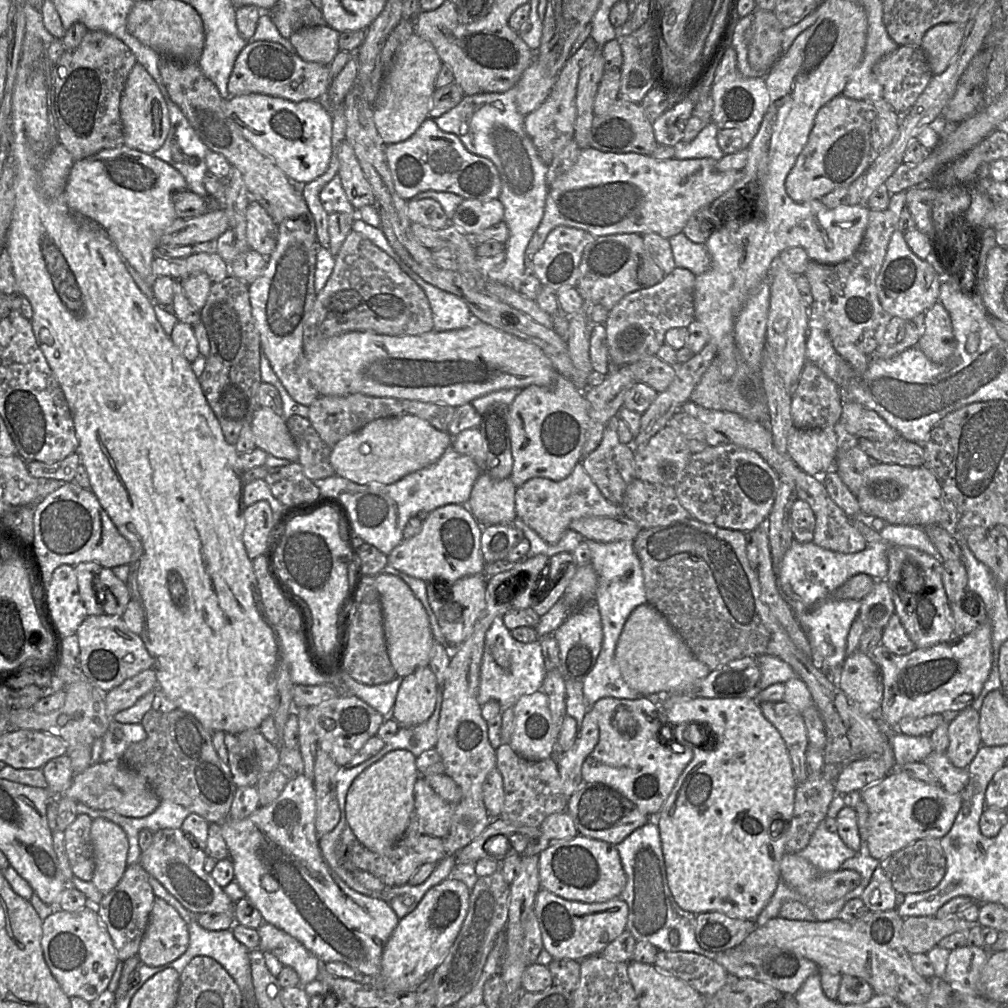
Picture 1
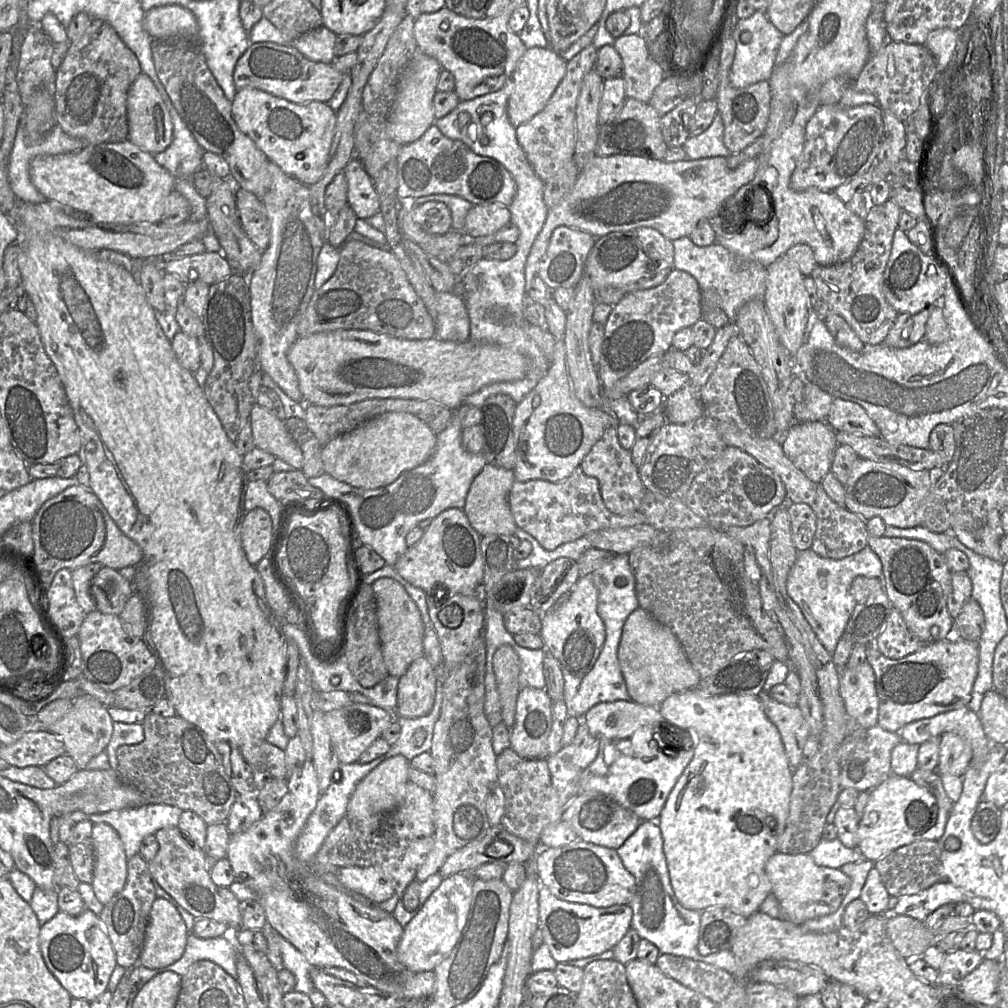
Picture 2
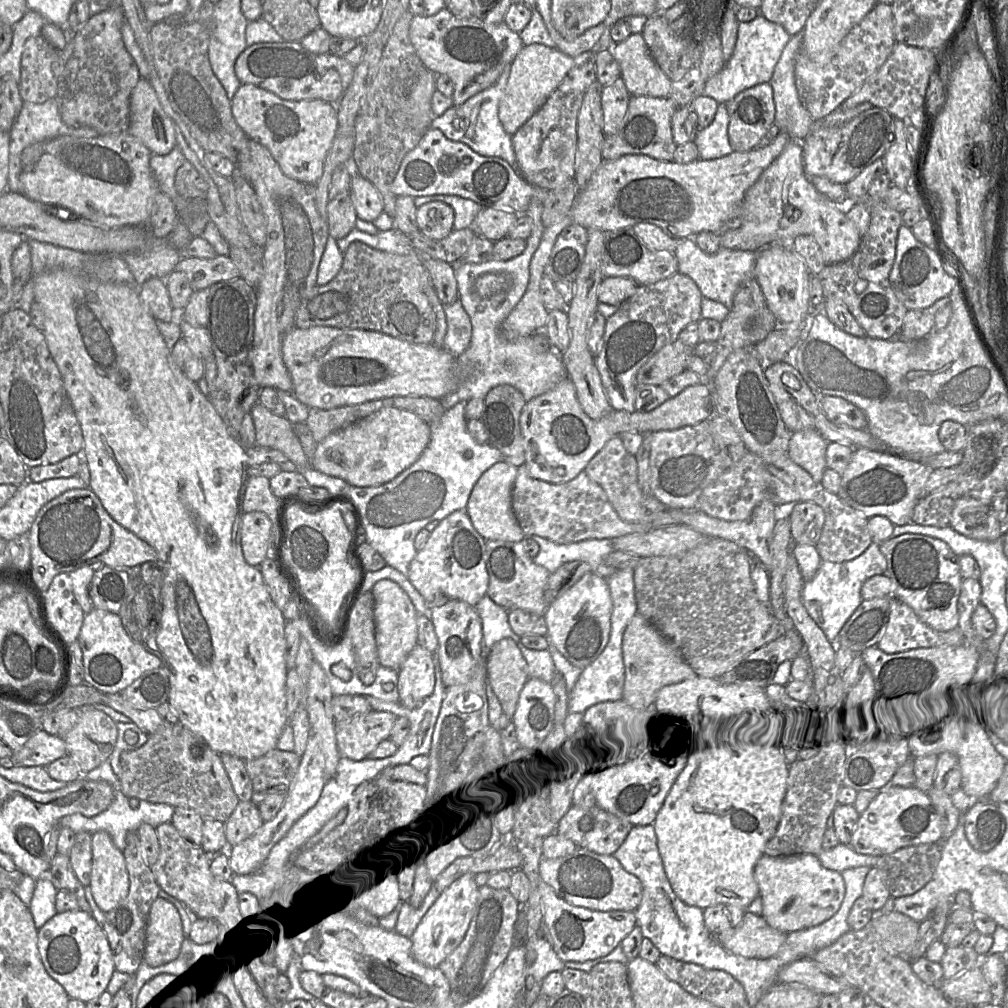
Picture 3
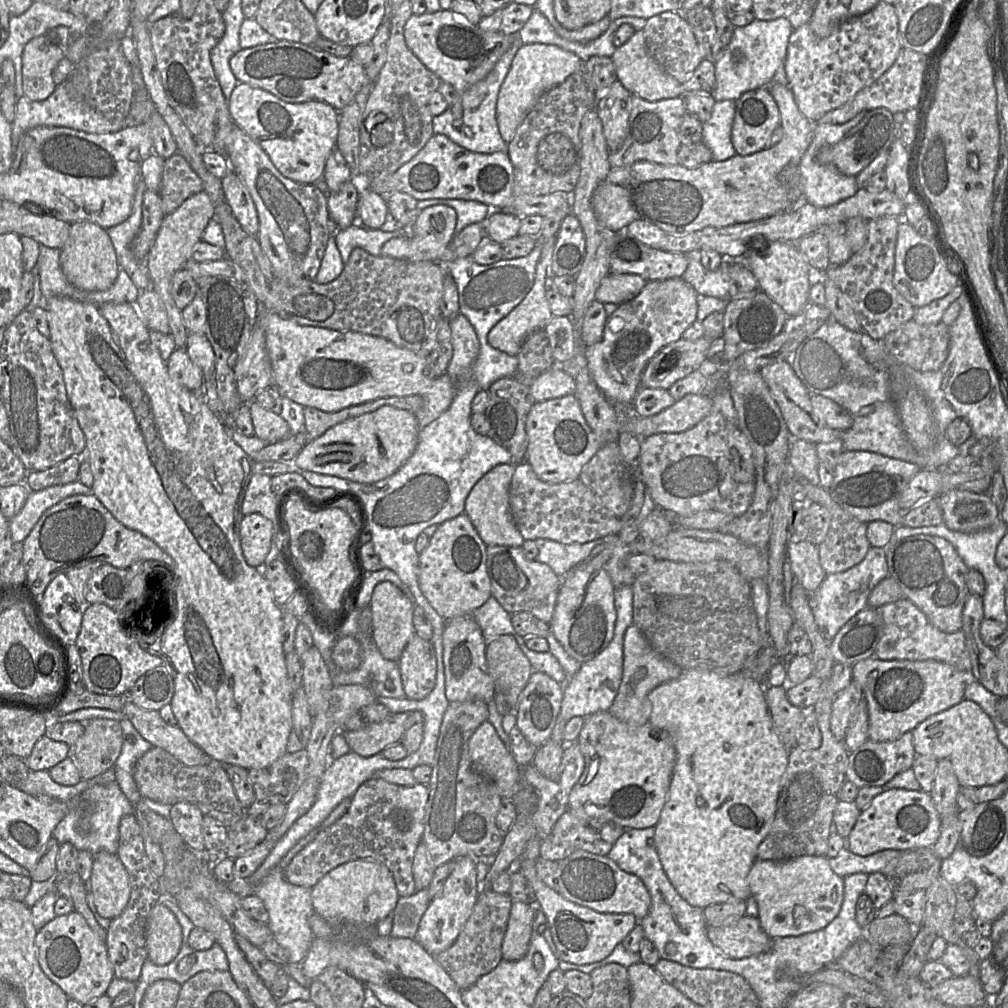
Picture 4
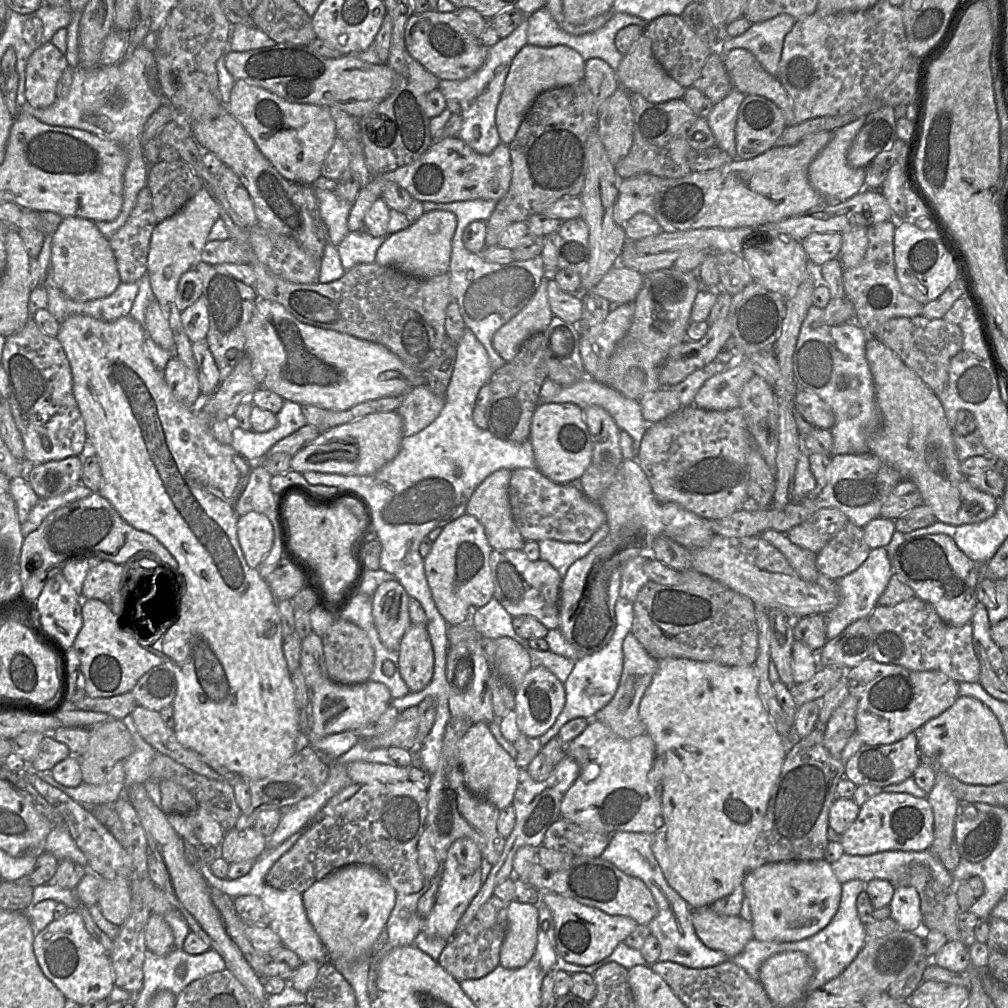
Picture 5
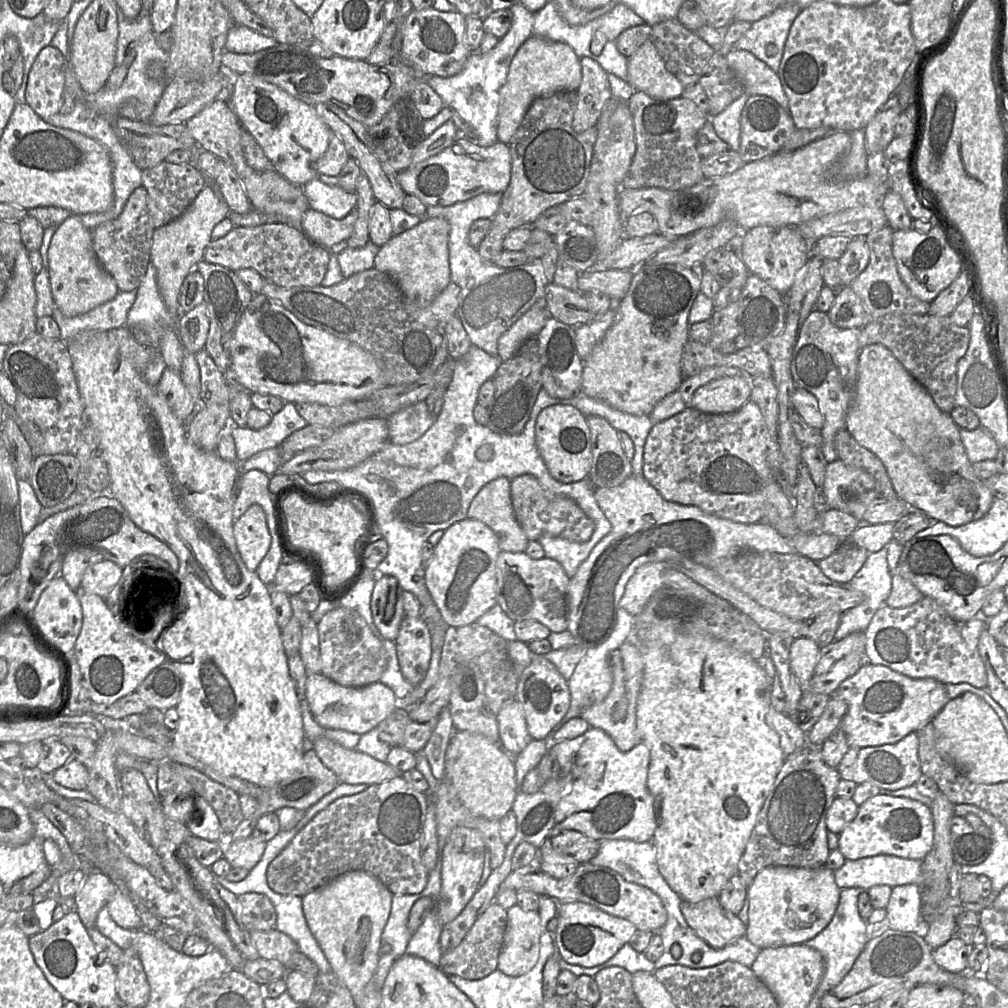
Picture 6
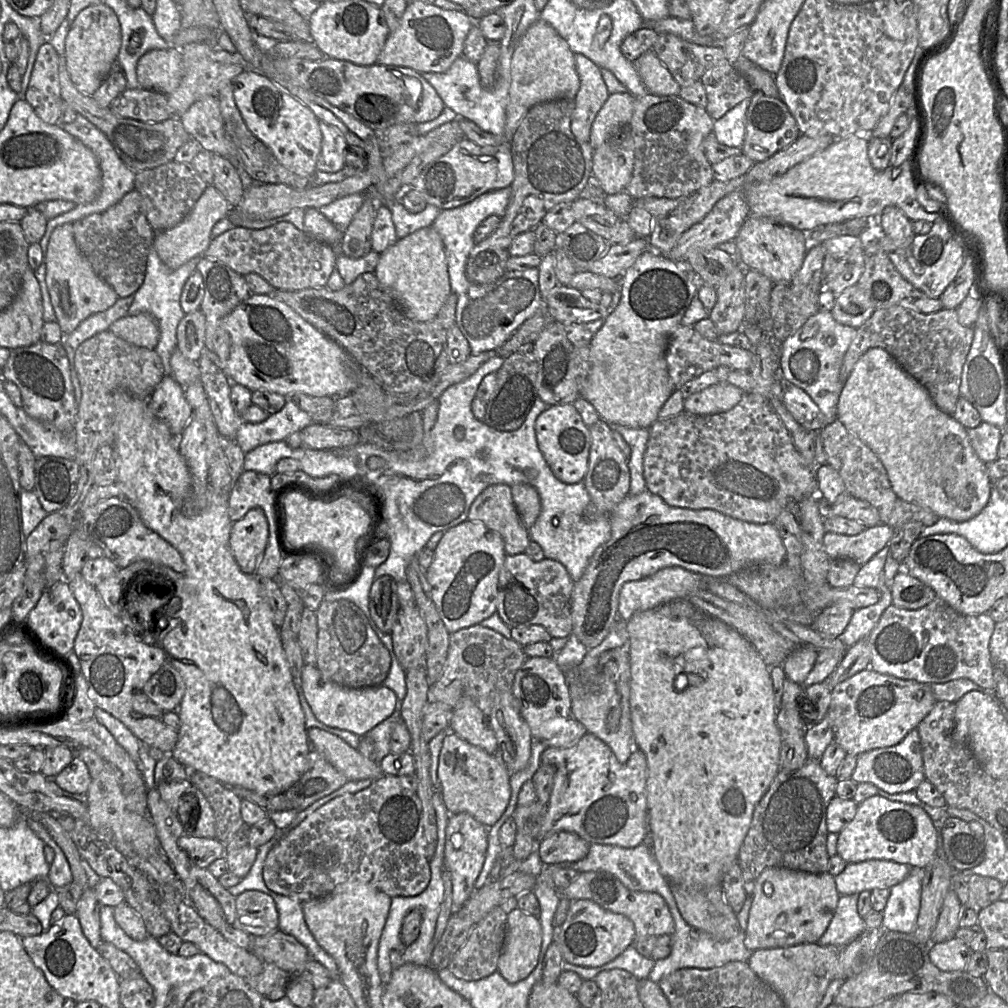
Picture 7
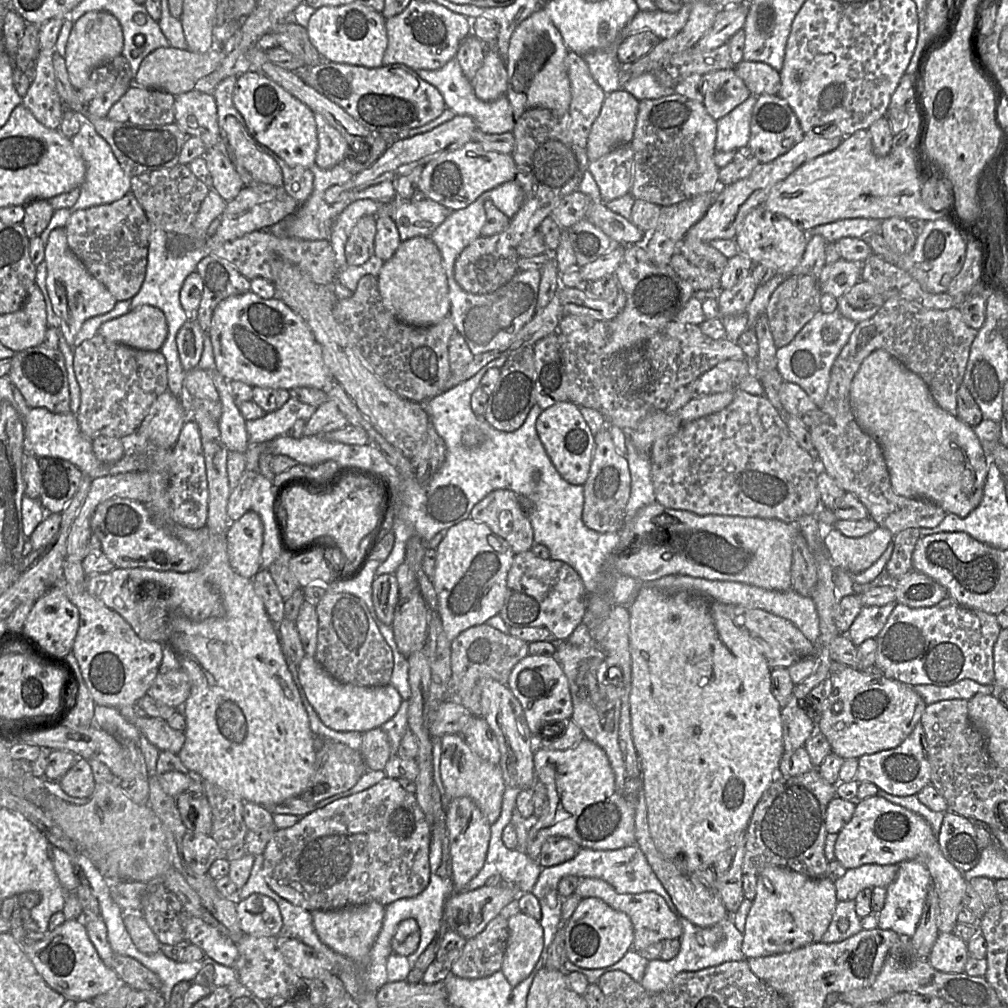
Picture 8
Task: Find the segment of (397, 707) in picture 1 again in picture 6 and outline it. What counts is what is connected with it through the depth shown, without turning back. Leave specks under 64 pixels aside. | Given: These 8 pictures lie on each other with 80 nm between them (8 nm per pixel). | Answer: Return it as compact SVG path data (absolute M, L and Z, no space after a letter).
M405 616L394 641L400 670L414 687L425 678L432 655L431 634L425 620Z

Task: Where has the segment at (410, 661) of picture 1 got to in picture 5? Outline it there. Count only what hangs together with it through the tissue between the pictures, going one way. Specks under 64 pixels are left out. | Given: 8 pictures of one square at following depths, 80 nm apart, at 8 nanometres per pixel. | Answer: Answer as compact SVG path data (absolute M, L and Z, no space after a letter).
M397 580L381 583L372 596L374 624L381 642L389 650L398 651L402 637L412 624L409 599Z

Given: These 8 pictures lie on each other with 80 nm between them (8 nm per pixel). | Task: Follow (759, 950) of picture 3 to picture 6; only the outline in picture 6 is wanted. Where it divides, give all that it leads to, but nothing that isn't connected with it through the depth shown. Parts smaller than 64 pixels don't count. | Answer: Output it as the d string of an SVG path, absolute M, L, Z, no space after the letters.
M718 897L698 903L682 901L681 912L698 937L713 948L723 948L745 936L747 926L723 908Z

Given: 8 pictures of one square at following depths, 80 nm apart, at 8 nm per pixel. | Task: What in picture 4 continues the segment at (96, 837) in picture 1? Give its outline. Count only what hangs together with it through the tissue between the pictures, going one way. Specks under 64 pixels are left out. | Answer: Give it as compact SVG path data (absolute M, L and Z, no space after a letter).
M101 850L94 854L92 874L86 884L102 917L113 920L125 909L131 894L130 880L117 854Z

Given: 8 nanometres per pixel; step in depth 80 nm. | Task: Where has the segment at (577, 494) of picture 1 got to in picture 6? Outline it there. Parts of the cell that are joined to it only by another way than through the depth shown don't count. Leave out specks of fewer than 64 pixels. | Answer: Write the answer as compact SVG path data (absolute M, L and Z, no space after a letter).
M522 474L511 479L510 496L515 518L529 541L548 536L584 543L593 534L593 521L575 501L563 496L550 496L533 475Z

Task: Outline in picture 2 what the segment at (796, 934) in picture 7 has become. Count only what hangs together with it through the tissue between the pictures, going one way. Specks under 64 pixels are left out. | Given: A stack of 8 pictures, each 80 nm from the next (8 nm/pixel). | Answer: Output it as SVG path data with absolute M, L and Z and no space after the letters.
M776 852L765 865L771 882L771 893L779 902L783 919L796 925L807 920L834 913L841 905L851 887L851 878L838 868L817 865L807 854L784 854Z

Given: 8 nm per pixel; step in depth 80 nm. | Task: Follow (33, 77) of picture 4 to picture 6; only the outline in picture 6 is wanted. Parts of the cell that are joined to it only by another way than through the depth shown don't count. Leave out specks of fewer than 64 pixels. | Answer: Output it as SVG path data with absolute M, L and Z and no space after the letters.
M49 44L37 55L30 69L26 103L43 120L59 113L65 88L65 57Z

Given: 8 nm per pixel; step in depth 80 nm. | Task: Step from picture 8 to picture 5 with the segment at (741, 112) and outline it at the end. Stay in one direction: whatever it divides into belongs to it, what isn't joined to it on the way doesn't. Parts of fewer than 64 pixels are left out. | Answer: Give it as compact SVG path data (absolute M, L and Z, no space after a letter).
M732 89L729 95L715 104L707 117L708 126L716 140L716 147L736 159L735 129L738 109L746 95Z

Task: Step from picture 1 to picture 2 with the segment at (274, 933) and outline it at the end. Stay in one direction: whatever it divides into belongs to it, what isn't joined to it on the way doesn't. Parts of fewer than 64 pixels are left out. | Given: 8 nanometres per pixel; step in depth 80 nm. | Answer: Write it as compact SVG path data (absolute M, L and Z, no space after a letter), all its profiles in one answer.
M281 935L279 936L278 944L279 944L284 968L288 969L295 976L296 985L294 987L294 990L307 995L310 995L311 993L313 993L315 990L315 987L311 979L311 972L314 969L320 969L320 968L314 968L306 960L305 956L293 944L291 944L288 940L286 940Z

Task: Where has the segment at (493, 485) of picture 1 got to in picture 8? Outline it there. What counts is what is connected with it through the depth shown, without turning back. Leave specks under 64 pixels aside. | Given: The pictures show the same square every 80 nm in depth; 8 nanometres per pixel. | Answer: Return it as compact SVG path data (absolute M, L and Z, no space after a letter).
M498 489L487 494L474 505L469 518L486 524L510 545L515 555L530 550L534 543L530 520L519 503L519 496L511 490Z

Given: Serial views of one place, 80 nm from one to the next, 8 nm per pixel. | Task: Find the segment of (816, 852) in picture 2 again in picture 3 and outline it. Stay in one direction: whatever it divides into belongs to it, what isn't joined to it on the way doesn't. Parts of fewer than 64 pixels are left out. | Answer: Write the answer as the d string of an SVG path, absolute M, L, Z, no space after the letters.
M843 843L829 850L822 850L818 854L822 866L839 873L861 866L874 868L880 863L881 858L883 857L857 853L852 847Z

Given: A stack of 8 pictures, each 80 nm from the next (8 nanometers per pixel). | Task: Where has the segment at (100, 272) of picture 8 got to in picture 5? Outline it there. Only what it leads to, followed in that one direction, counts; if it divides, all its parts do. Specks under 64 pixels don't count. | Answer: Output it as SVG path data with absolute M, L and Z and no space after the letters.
M145 186L139 191L136 204L125 224L108 238L121 282L136 283L147 272L150 241L157 224L153 213L151 191Z

